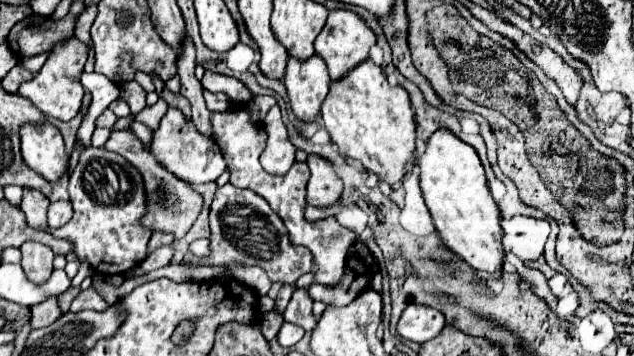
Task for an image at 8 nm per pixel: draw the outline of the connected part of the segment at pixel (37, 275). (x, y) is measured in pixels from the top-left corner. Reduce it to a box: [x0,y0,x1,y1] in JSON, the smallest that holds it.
[21,242,55,284]

